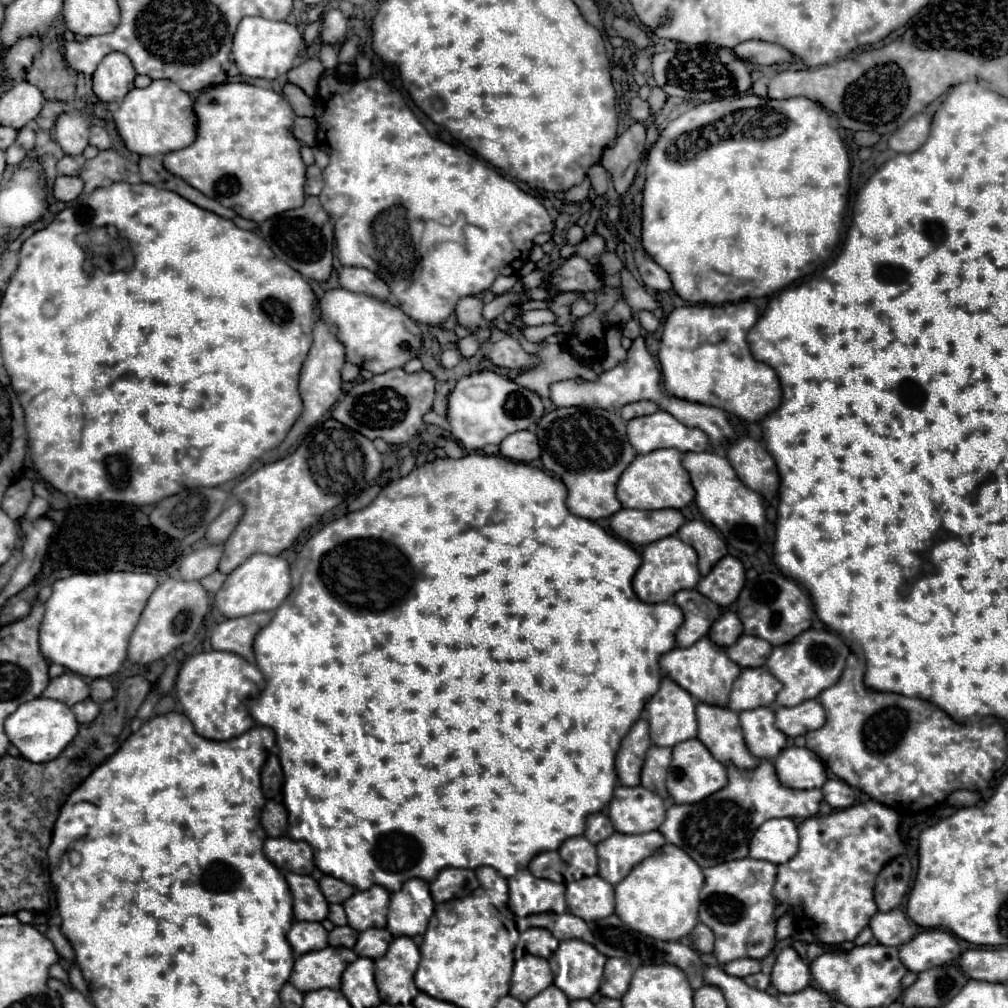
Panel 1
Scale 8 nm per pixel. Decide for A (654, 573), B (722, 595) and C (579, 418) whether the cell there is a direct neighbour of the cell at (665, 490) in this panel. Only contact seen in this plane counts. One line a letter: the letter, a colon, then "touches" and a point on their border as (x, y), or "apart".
A: apart
B: apart
C: touches (617, 481)

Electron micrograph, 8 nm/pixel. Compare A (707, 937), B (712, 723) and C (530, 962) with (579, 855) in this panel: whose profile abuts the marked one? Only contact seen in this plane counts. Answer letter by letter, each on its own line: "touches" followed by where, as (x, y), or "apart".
A: apart
B: apart
C: apart

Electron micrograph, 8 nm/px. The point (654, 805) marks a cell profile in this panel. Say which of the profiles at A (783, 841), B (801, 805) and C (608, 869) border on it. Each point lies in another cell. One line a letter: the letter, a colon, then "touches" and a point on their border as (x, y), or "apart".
A: apart
B: touches (665, 816)
C: touches (635, 833)

